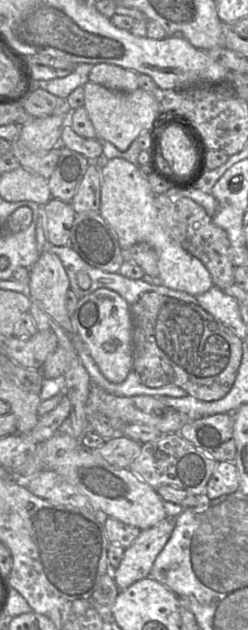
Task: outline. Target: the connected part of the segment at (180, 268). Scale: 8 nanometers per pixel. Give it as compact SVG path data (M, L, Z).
M103 158L99 213L115 232L122 249L139 242L146 242L155 249L161 285L192 296L203 294L213 287L212 277L205 265L162 229L158 221L156 195L141 174L139 166L123 158Z

